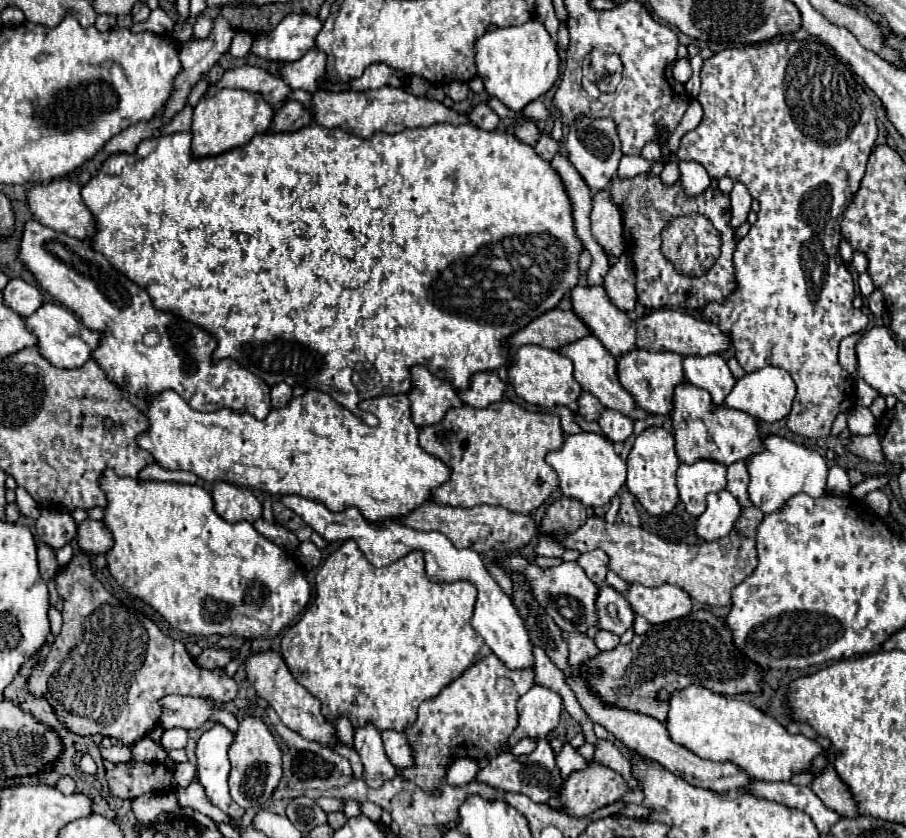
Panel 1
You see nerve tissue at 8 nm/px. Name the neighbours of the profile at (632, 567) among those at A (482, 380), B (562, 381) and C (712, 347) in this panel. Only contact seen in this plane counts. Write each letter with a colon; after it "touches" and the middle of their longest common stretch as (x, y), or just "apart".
A: apart
B: apart
C: apart

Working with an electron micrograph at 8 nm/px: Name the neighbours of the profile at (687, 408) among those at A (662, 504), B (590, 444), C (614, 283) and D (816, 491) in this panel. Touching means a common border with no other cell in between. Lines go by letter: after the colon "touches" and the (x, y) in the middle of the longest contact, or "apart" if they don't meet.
A: touches (674, 446)
B: apart
C: apart
D: touches (757, 451)

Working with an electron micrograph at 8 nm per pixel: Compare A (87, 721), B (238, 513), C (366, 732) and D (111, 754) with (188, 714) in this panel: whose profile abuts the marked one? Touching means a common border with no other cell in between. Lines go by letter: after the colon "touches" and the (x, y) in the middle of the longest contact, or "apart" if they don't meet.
A: touches (185, 695)
B: apart
C: apart
D: apart

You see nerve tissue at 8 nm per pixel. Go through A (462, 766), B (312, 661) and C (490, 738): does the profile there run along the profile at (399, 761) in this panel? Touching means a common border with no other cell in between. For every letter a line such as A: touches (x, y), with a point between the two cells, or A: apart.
A: apart
B: touches (392, 729)
C: touches (413, 751)

